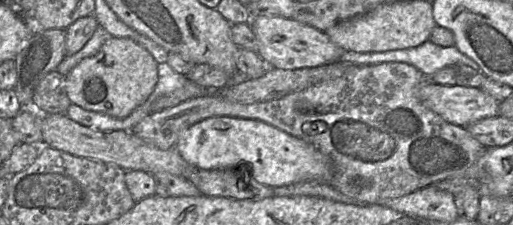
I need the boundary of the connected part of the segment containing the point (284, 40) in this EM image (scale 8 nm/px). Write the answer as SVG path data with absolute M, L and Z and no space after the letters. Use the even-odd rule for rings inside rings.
M258 16L252 17L252 20L249 24L251 25L251 28L258 42L258 55L269 67L272 68L296 70L318 67L339 61L341 56L346 52L334 44L325 32L302 24L293 19L285 19L272 16Z

